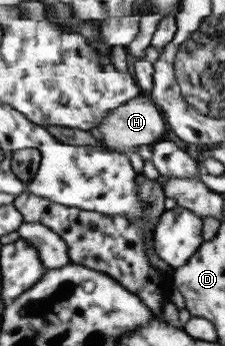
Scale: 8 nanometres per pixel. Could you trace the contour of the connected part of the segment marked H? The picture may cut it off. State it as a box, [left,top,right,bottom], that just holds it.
[92,95,165,154]

